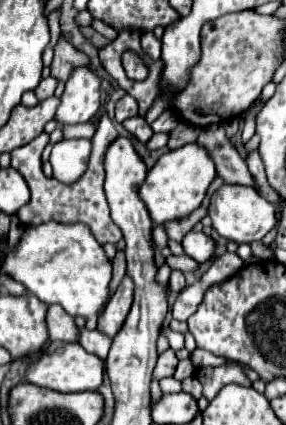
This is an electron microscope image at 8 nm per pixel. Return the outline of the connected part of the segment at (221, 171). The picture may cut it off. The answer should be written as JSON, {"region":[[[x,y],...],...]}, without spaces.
{"region":[[[206,128],[204,132],[200,132],[196,144],[204,146],[208,150],[210,158],[216,164],[216,172],[224,182],[254,186],[252,174],[248,172],[248,166],[246,166],[244,158],[228,142],[222,128]]]}

